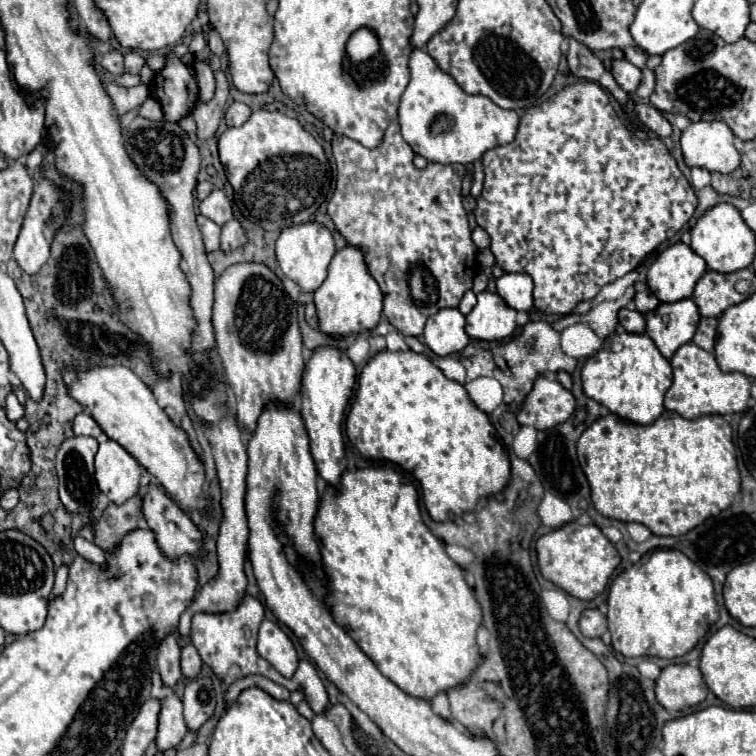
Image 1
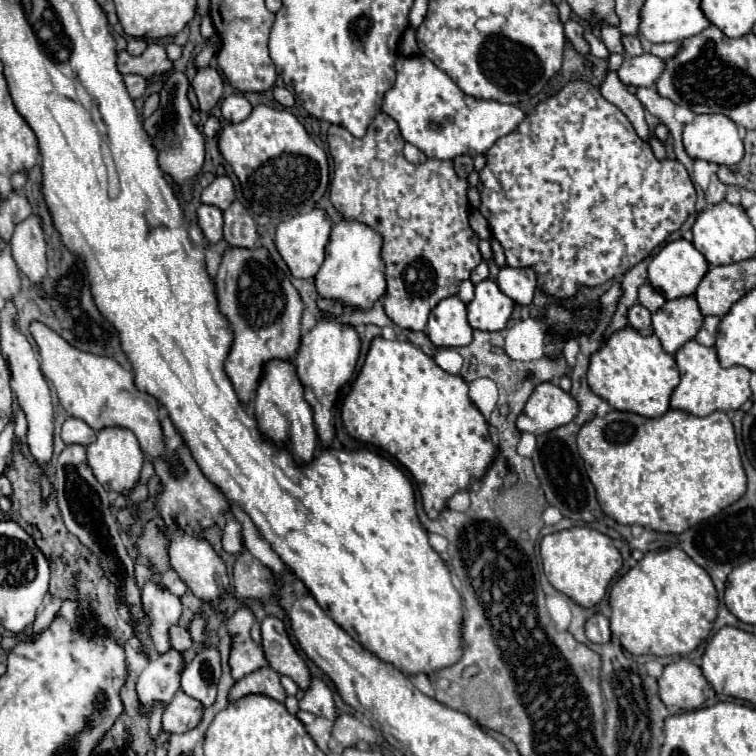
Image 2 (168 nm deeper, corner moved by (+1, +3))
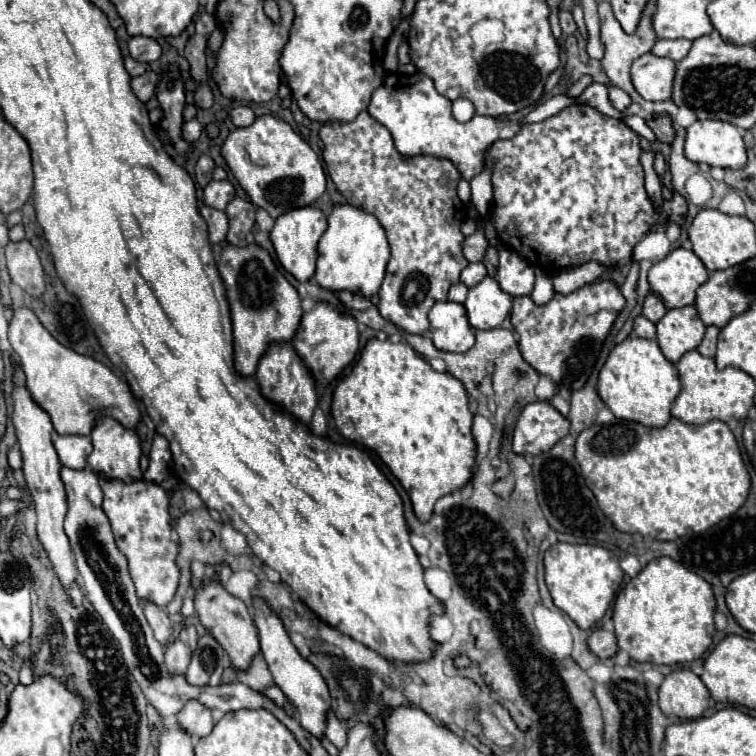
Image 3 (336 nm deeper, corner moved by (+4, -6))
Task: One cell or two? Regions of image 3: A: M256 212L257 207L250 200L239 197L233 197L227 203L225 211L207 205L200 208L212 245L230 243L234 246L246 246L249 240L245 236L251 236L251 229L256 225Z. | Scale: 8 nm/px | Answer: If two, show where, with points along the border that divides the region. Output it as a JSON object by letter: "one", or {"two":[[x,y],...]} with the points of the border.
{"A":{"two":[[224,211],[228,220],[225,243]]}}

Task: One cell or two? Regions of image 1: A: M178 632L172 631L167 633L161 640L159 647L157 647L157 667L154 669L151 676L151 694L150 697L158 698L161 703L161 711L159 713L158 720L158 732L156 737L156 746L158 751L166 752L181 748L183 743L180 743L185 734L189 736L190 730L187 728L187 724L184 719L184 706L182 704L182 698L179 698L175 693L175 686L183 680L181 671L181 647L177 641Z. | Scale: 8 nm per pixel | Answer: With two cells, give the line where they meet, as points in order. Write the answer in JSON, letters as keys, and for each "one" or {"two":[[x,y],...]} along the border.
{"A":{"two":[[157,668],[162,681],[174,688]]}}

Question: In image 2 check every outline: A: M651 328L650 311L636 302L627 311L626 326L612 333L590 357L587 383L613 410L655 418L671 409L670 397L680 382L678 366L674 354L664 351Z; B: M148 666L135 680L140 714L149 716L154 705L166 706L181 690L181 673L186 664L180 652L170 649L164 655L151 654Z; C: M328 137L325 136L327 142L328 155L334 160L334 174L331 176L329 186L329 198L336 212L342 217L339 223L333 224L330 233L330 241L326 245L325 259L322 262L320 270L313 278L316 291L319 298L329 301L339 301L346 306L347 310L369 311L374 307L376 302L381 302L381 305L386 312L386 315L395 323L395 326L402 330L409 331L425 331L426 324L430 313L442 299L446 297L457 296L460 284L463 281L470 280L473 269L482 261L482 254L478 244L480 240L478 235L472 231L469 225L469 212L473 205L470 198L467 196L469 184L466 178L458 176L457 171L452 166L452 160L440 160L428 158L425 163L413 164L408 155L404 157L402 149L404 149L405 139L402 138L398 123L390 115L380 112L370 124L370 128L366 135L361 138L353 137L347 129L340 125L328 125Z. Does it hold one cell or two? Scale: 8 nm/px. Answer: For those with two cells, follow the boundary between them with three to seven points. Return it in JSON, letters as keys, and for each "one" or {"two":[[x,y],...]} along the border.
{"A":{"two":[[627,324],[643,333],[651,333]]},"B":"one","C":{"two":[[342,218],[367,224],[381,239],[380,258],[386,283],[385,293],[380,300]]}}

